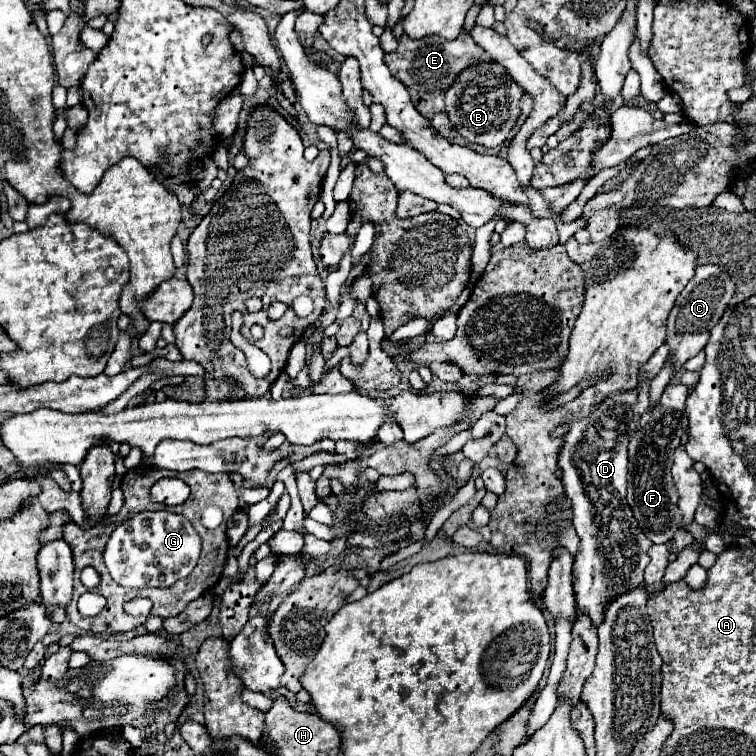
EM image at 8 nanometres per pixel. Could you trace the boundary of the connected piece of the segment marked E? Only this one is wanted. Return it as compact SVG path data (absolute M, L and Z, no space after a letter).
M461 32L457 40L445 40L439 36L425 36L425 38L413 40L403 34L397 50L391 54L385 54L385 64L391 70L391 74L407 86L415 108L429 120L429 124L445 138L451 138L453 128L445 112L443 96L449 90L449 86L455 82L457 74L469 64L481 60L481 54L483 54L483 48L479 48L473 42L473 38L465 32Z

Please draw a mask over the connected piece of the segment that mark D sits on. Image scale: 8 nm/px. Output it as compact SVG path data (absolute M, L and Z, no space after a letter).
M637 390L619 392L603 400L589 418L573 422L559 454L563 490L573 502L573 526L581 538L573 564L575 614L587 616L593 628L601 622L601 612L605 614L605 602L613 602L613 598L643 584L643 570L649 564L647 550L653 546L637 526L625 498L629 464L627 424L633 418L631 408L635 400Z

